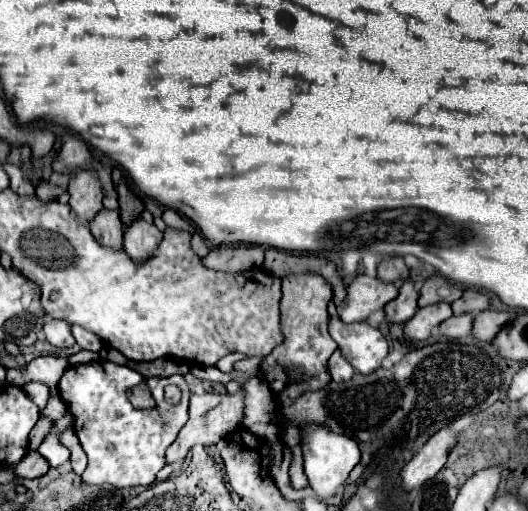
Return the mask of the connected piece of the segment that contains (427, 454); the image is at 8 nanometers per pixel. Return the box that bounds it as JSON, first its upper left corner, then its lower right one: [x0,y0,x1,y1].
[400,428,456,492]

